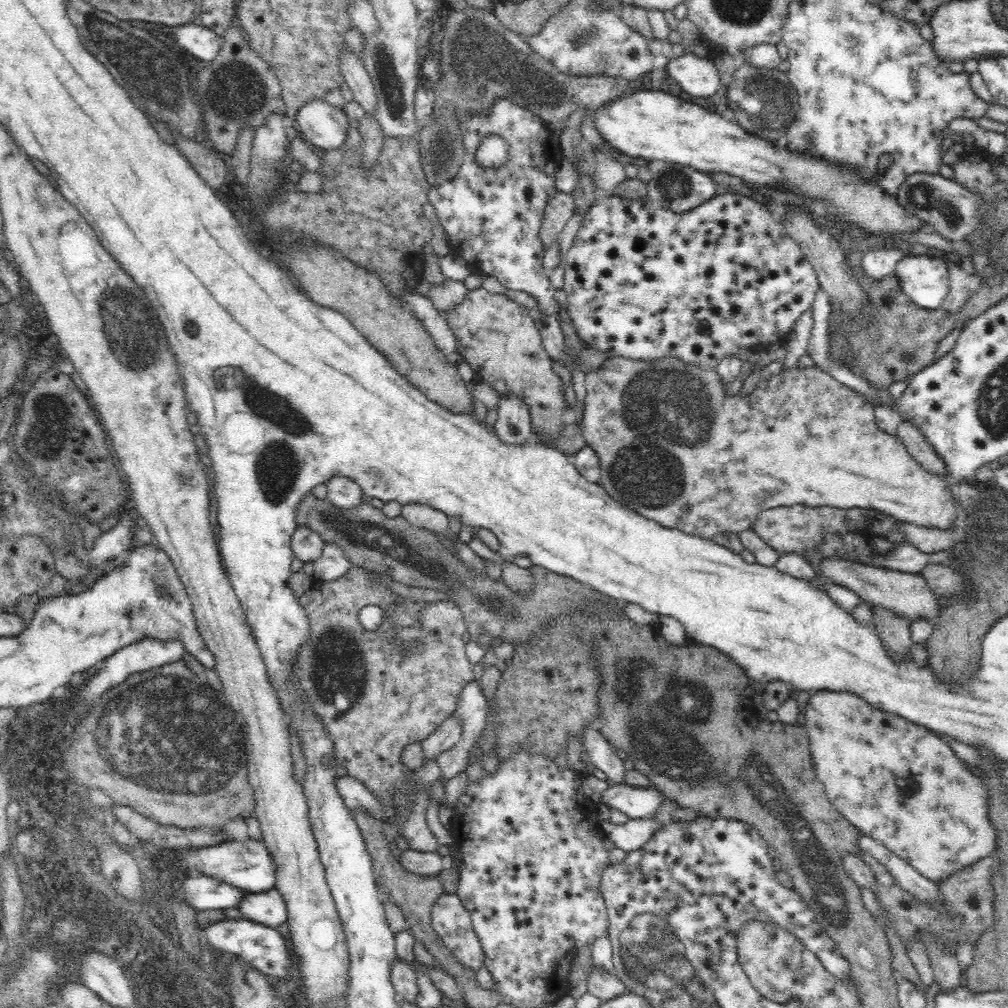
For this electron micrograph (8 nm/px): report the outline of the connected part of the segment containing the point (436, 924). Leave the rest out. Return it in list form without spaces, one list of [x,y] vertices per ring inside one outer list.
[[[443,893],[432,907],[431,923],[450,954],[475,973],[484,963],[484,950],[474,932],[470,913],[457,894]]]

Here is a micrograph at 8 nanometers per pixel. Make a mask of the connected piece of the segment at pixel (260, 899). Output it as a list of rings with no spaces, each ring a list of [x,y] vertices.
[[[276,888],[262,893],[246,893],[238,906],[244,914],[243,918],[262,922],[272,928],[287,922],[286,901]]]

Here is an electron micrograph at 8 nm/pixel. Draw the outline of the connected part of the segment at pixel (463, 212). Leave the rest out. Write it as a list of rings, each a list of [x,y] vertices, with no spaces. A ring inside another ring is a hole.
[[[496,101],[489,109],[476,111],[471,117],[462,113],[459,116],[459,129],[464,141],[462,165],[452,180],[442,181],[437,187],[431,186],[428,193],[438,221],[448,234],[450,253],[464,258],[472,273],[496,277],[507,289],[528,292],[536,298],[538,307],[544,314],[557,315],[562,305],[554,298],[556,289],[544,270],[545,250],[538,237],[544,208],[557,192],[555,174],[558,162],[554,162],[552,156],[550,132],[538,115],[508,101]],[[490,134],[498,135],[508,143],[508,156],[500,168],[484,168],[475,161],[478,145]]]

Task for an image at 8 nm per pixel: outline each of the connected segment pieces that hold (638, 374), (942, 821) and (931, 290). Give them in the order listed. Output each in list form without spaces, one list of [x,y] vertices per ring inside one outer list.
[[[670,356],[656,362],[634,361],[624,357],[613,357],[603,362],[598,370],[586,374],[586,398],[581,431],[585,444],[592,447],[598,455],[601,469],[601,483],[606,492],[621,505],[652,519],[662,526],[675,528],[685,533],[706,539],[712,539],[718,533],[740,533],[752,529],[763,510],[778,506],[804,504],[806,506],[834,506],[836,508],[876,509],[893,516],[900,523],[914,523],[918,526],[934,527],[944,530],[955,525],[957,510],[956,492],[949,488],[945,475],[936,475],[924,471],[915,458],[907,451],[905,444],[896,434],[888,434],[878,427],[875,406],[852,388],[836,381],[832,375],[820,371],[817,367],[791,370],[784,369],[773,375],[768,381],[757,384],[749,396],[726,395],[726,384],[722,384],[714,369],[704,369],[700,365],[689,364]]]
[[[812,692],[805,708],[806,721],[804,726],[807,728],[809,736],[809,747],[816,776],[825,786],[825,793],[830,802],[836,806],[836,809],[841,812],[848,822],[859,829],[859,833],[884,844],[886,849],[913,866],[919,874],[936,883],[943,882],[956,872],[966,869],[967,866],[979,860],[998,854],[997,830],[990,823],[988,790],[982,783],[982,777],[977,773],[977,770],[960,760],[952,747],[944,742],[944,739],[940,740],[940,736],[936,736],[928,728],[922,728],[922,725],[916,726],[914,722],[906,722],[904,718],[900,718],[896,714],[886,714],[882,710],[876,710],[868,702],[864,702],[864,698],[860,698],[856,694],[850,694],[850,692],[818,692],[818,694]]]
[[[922,254],[903,256],[894,272],[902,291],[923,309],[941,308],[949,291],[948,264]]]

